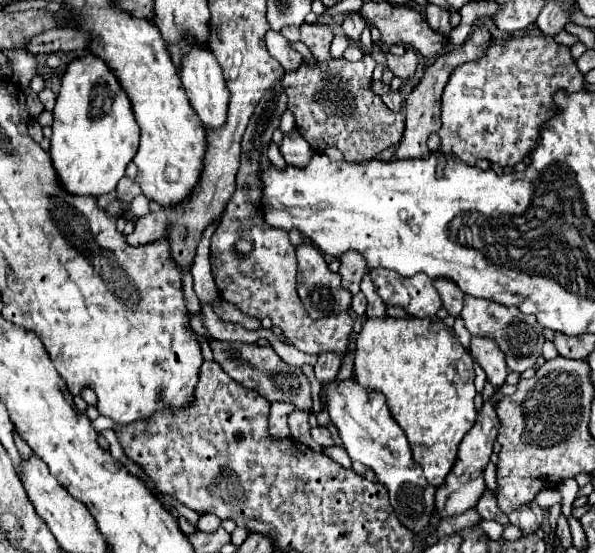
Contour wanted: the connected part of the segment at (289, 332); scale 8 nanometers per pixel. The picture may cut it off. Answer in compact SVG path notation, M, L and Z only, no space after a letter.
M281 83L269 89L249 121L243 135L241 167L237 173L237 189L211 237L211 271L221 293L221 299L235 305L249 317L269 317L275 327L279 327L289 343L299 351L309 355L319 355L323 351L339 349L345 353L347 337L353 329L353 319L349 313L341 313L325 319L311 319L303 309L297 295L297 255L289 241L289 235L281 229L271 229L261 219L261 179L259 179L259 157L267 151L271 133L279 127L279 119L287 109L287 95Z

